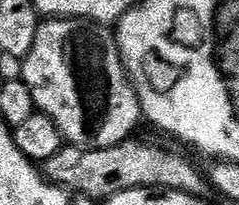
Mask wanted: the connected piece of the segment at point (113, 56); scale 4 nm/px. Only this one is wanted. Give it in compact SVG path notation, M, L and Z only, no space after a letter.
M51 17L40 22L37 37L33 37L33 49L21 61L21 78L29 85L38 114L47 115L61 129L64 140L72 147L109 149L132 138L141 124L139 95L127 73L127 66L119 55L119 45L114 34L106 26L89 19L64 19Z

